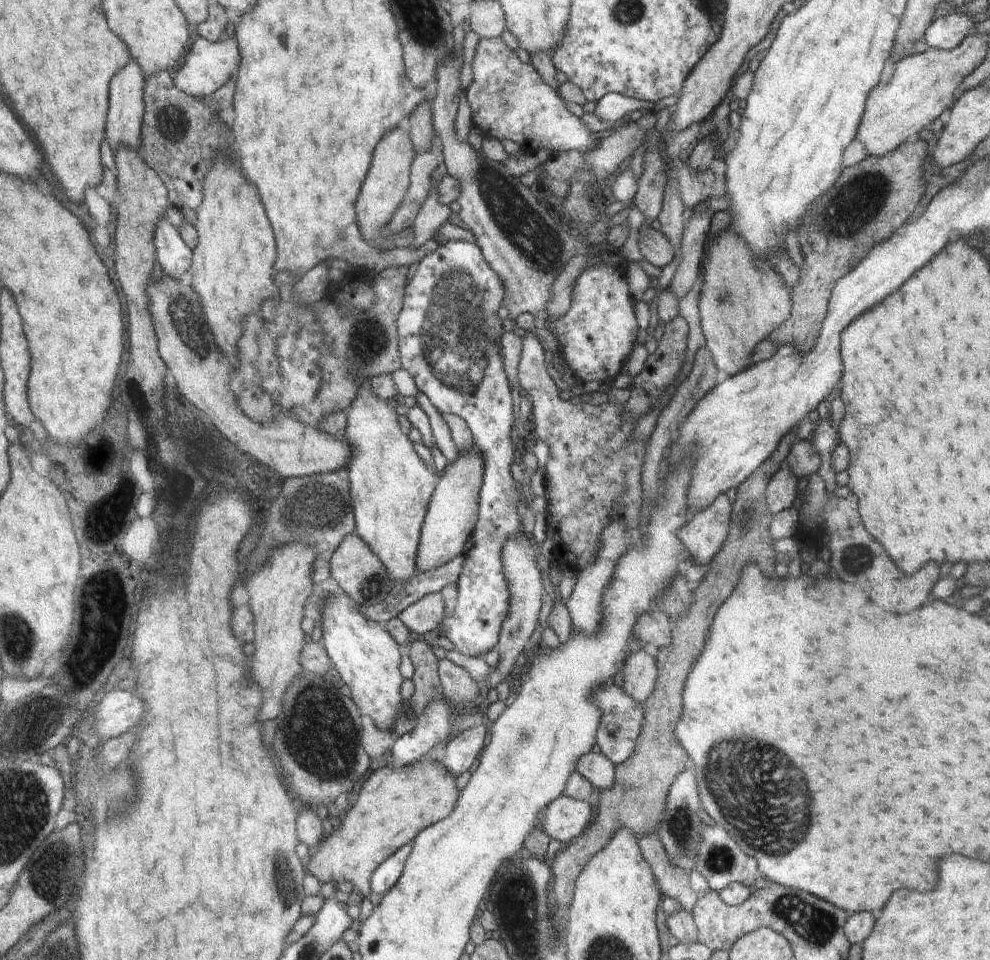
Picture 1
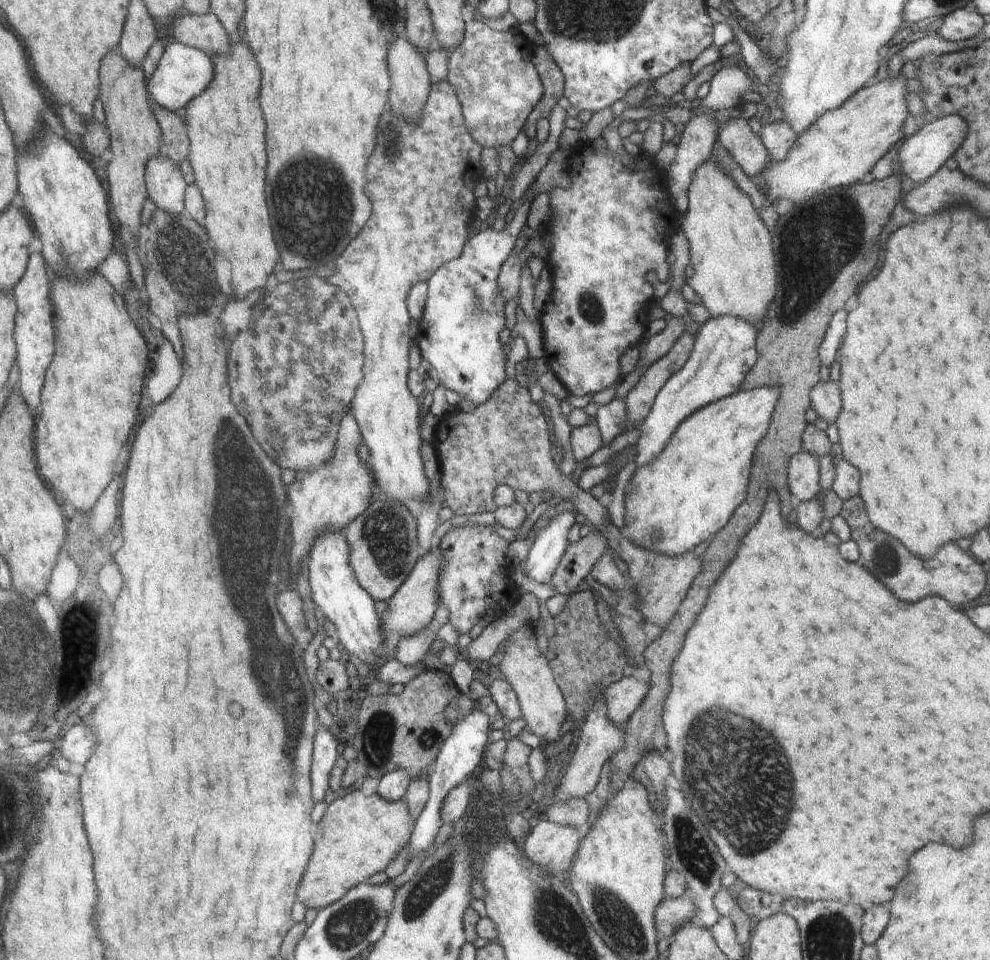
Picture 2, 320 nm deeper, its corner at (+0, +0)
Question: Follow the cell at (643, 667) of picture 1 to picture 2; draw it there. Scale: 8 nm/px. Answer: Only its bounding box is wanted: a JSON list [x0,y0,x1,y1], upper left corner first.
[603,677,649,727]

